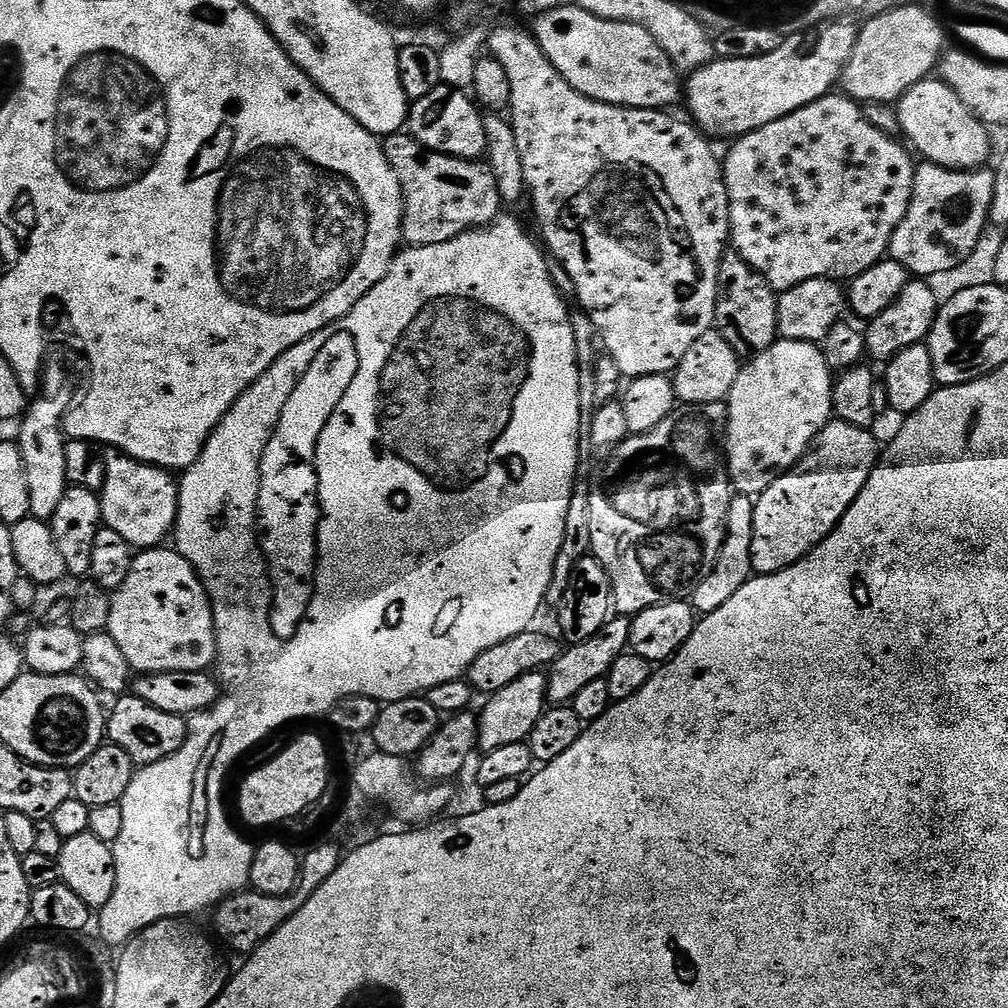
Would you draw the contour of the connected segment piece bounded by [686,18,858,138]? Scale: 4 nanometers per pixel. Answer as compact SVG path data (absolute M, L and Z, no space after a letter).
M847 19L833 20L823 26L810 28L806 32L781 39L778 50L762 58L738 58L721 60L702 66L691 73L686 80L686 104L692 111L691 119L701 132L712 136L732 136L739 138L774 122L783 116L789 116L794 110L829 95L833 91L832 83L841 79L844 67L856 45L857 25Z

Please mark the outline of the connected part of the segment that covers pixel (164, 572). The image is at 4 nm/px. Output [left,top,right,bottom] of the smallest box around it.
[106,546,216,673]

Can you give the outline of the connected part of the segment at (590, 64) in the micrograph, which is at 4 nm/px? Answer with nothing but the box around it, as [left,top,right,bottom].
[535,6,681,110]

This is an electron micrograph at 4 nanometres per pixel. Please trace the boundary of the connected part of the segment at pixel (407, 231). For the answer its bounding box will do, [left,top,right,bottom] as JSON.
[382,134,502,245]

